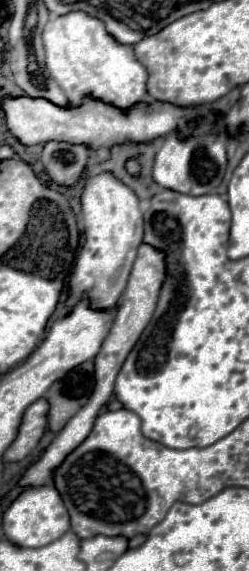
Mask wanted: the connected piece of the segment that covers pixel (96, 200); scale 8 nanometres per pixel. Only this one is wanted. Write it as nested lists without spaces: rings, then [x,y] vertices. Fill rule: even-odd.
[[[104,172],[98,176],[88,176],[84,180],[82,214],[84,242],[68,280],[68,298],[64,306],[70,312],[80,302],[80,298],[86,296],[92,310],[114,310],[126,288],[136,250],[144,238],[140,200],[128,186],[124,186],[112,174]]]

